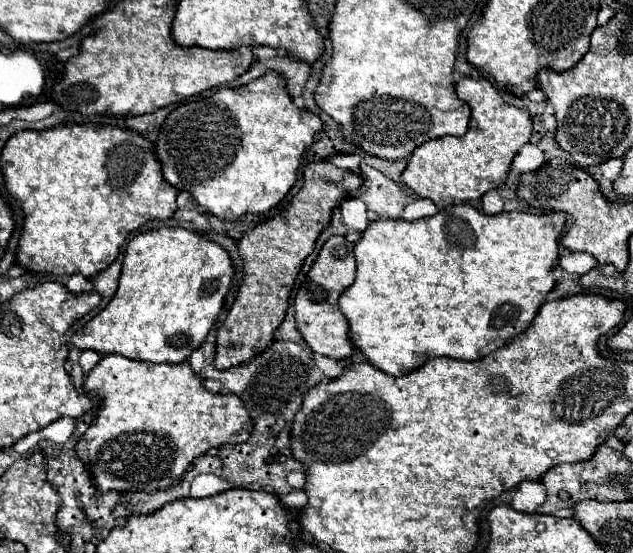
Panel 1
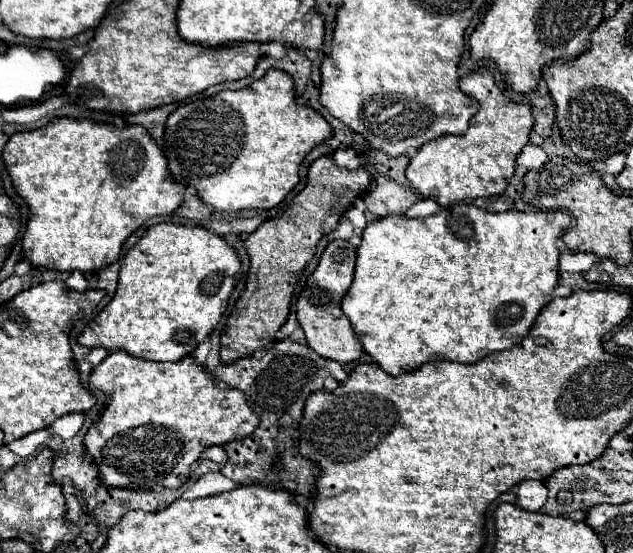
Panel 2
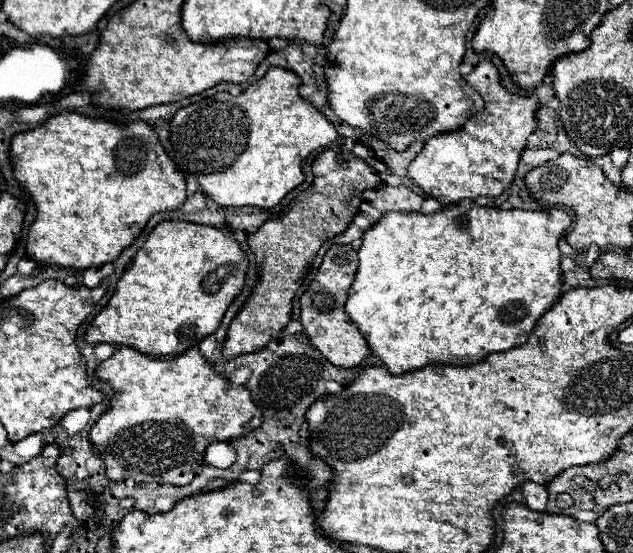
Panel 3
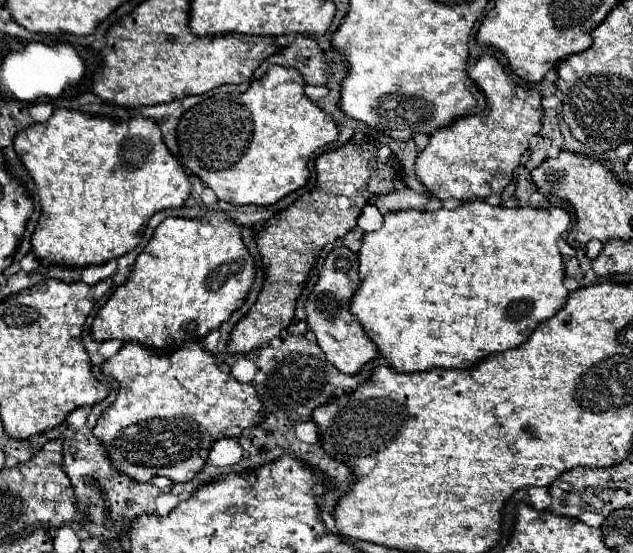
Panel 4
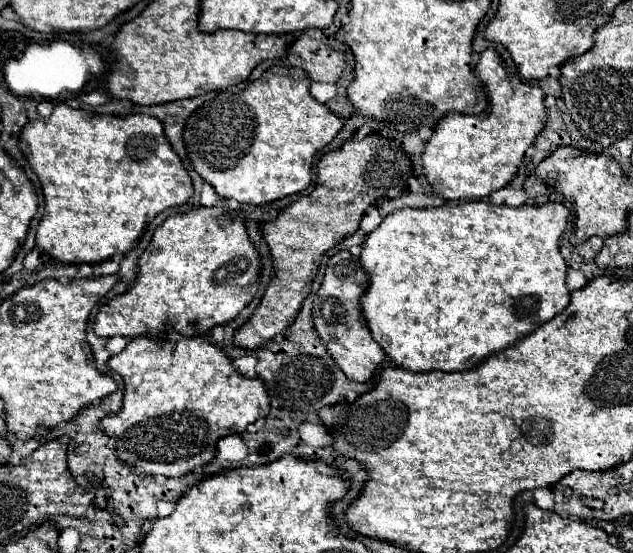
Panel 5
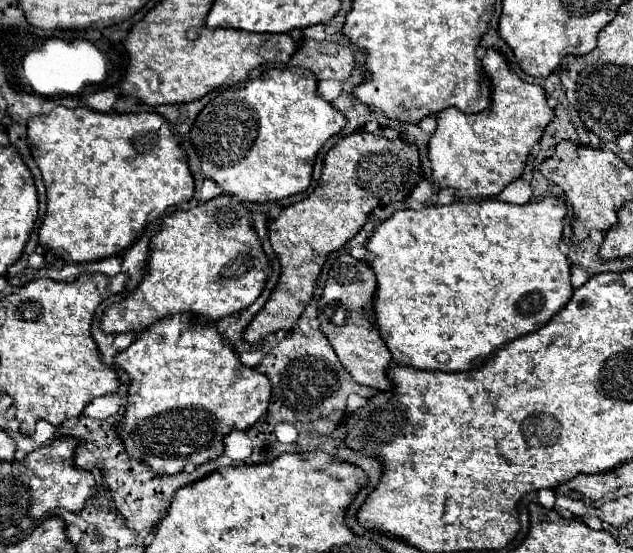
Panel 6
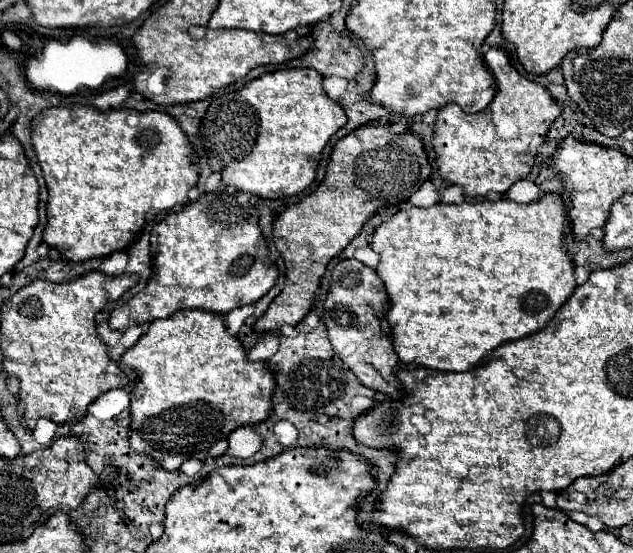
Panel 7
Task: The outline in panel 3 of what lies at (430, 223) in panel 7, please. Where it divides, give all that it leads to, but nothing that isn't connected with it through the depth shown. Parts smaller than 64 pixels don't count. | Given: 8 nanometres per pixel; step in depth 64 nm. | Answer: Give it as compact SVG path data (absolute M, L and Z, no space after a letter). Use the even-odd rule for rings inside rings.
M472 202L468 210L466 210L466 206L454 204L454 206L442 208L442 210L434 212L434 214L422 214L422 212L388 212L388 214L382 216L382 220L380 220L374 228L366 230L364 236L362 236L362 246L360 246L360 250L358 250L358 258L360 258L360 264L358 264L358 278L354 280L354 284L352 284L352 288L350 288L348 302L346 302L346 312L348 312L348 316L354 320L354 324L360 328L360 332L364 334L364 338L368 340L370 350L386 364L386 368L388 368L392 374L402 374L402 372L420 370L420 368L424 368L424 366L428 366L428 364L472 366L472 364L484 360L484 358L486 358L488 354L492 354L492 352L504 352L504 350L510 350L510 348L516 348L516 346L522 346L524 342L528 342L528 336L530 336L534 324L558 302L558 298L562 296L562 272L560 272L560 250L558 250L558 240L560 240L560 236L570 228L570 224L572 224L570 216L568 216L564 210L558 210L558 208L552 208L552 210L546 210L546 212L544 212L544 210L536 210L536 212L534 212L534 210L516 210L516 208L512 208L512 210L502 210L502 208L492 208L492 206L480 206L480 204L476 204L476 202Z

